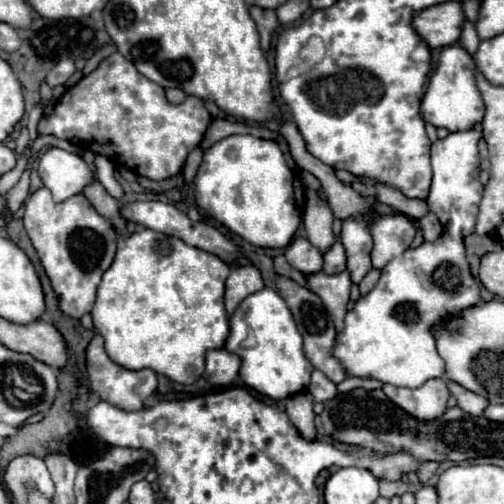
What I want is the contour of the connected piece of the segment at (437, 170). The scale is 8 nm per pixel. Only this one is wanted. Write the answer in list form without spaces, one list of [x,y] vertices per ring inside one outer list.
[[[481,126],[477,130],[467,132],[451,132],[447,138],[433,142],[431,146],[431,166],[433,166],[433,184],[427,198],[429,210],[441,220],[443,236],[437,242],[423,242],[419,248],[409,248],[405,254],[393,258],[383,270],[377,286],[367,294],[361,296],[353,310],[347,312],[345,330],[337,336],[337,346],[333,354],[341,360],[345,372],[349,376],[361,378],[375,378],[381,382],[389,382],[393,386],[407,386],[417,388],[431,378],[441,378],[445,374],[445,362],[437,354],[435,336],[431,330],[439,322],[447,320],[447,314],[459,316],[465,308],[477,306],[481,302],[479,286],[471,276],[469,262],[465,258],[463,238],[473,232],[475,218],[479,212],[479,202],[483,194],[483,186],[479,182],[479,148],[477,142],[481,138]]]

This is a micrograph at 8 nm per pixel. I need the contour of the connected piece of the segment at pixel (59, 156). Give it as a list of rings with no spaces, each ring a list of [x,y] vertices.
[[[61,148],[47,150],[39,158],[37,172],[43,184],[51,190],[55,202],[81,194],[83,188],[95,180],[95,172],[81,156]]]

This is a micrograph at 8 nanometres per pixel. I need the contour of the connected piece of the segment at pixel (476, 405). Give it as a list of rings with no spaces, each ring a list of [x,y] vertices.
[[[449,382],[449,390],[457,398],[457,406],[461,406],[467,414],[483,416],[485,408],[489,406],[489,400],[485,396],[479,396],[479,394],[475,394],[471,390],[465,390],[463,386],[459,386],[455,382]]]

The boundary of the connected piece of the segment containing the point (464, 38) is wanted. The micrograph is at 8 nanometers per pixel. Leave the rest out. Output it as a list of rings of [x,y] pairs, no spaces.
[[[465,22],[465,26],[463,26],[463,34],[461,34],[461,46],[469,52],[469,54],[473,54],[475,50],[477,50],[477,46],[479,46],[479,36],[477,36],[477,30],[475,30],[475,26],[471,24],[471,22]]]

